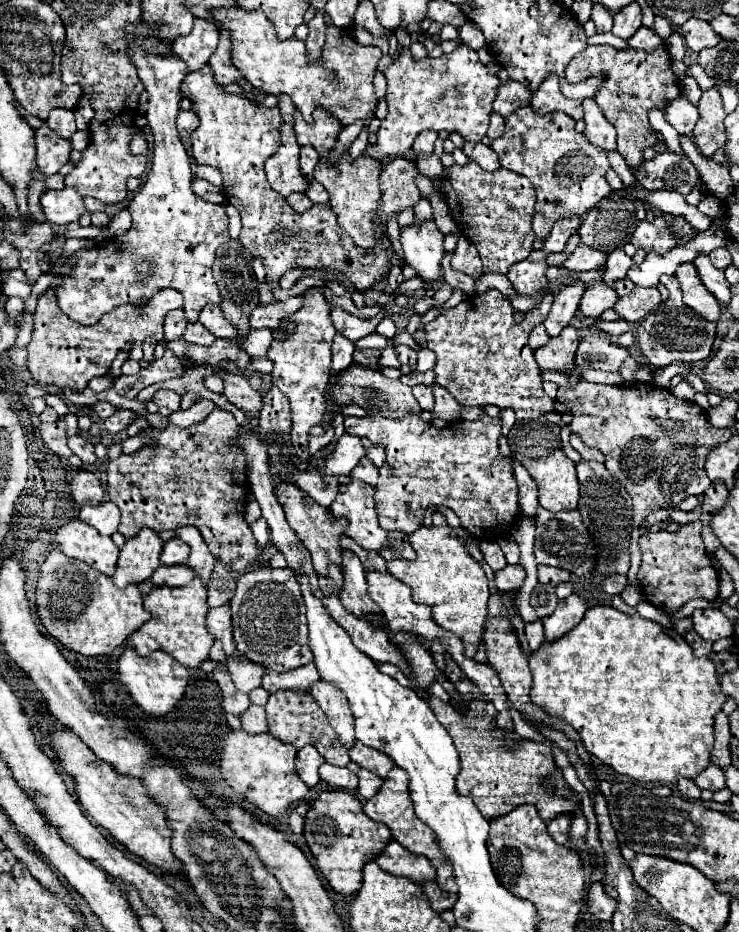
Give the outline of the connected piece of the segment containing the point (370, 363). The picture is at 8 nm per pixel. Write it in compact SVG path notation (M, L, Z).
M357 349L353 359L357 365L363 365L363 367L371 367L371 369L377 369L377 359L379 359L381 351L379 349Z

